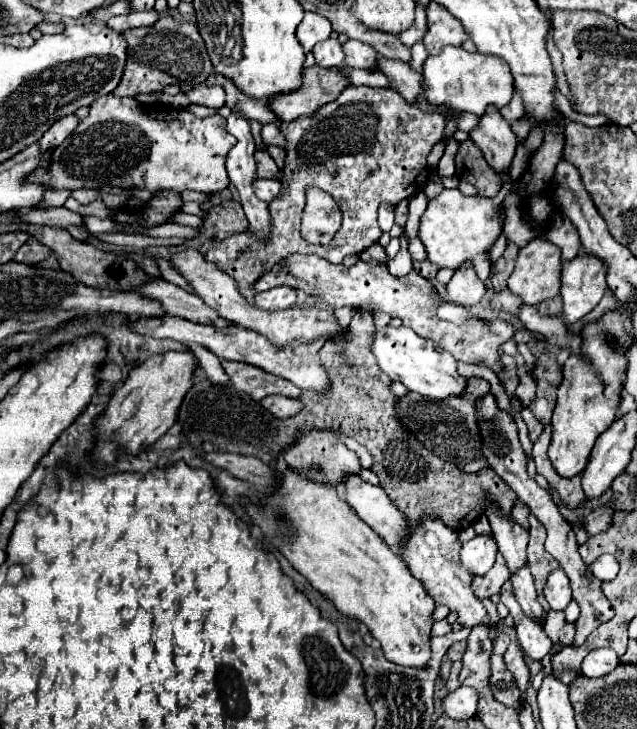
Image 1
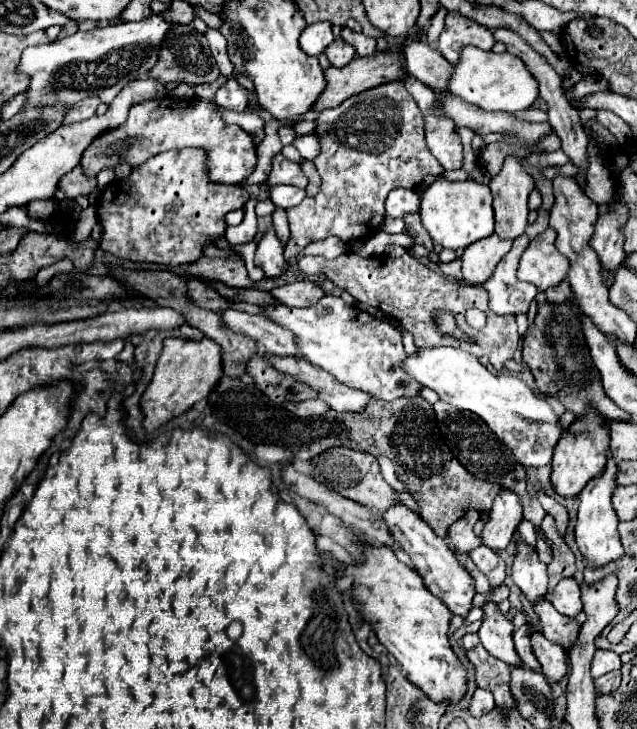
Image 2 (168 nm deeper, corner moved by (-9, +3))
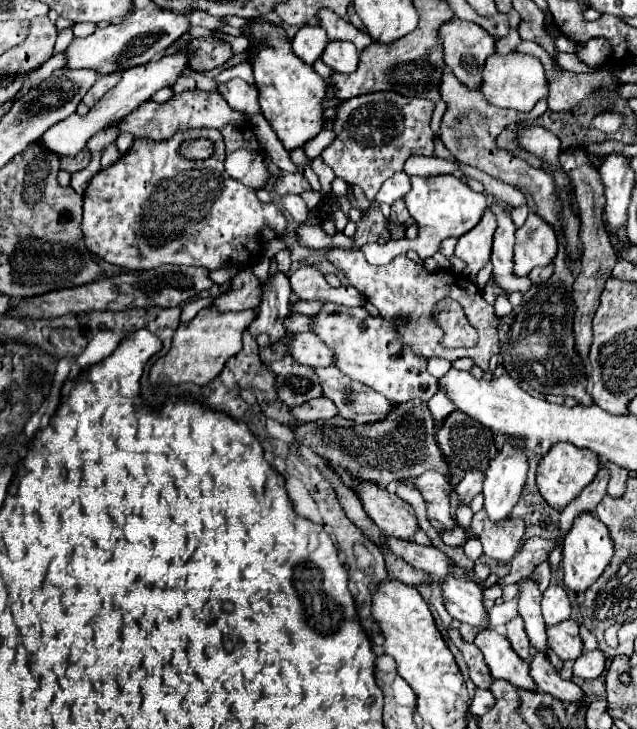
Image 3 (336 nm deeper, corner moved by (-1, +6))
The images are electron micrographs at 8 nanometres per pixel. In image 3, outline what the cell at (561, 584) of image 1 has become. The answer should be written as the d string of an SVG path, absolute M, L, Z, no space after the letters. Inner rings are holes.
M548 586L542 596L542 614L548 626L570 618L570 600L564 586Z

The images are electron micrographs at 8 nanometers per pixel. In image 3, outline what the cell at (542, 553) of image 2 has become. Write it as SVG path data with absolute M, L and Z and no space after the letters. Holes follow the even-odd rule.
M548 560L538 565L535 570L536 576L538 576L538 585L541 593L545 591L545 589L549 586L552 571L550 570L550 566L548 564Z

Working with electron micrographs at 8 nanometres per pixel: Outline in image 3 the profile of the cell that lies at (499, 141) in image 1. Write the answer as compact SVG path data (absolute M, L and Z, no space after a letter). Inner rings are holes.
M494 204L498 228L496 228L496 234L494 234L494 248L492 248L492 256L490 256L490 262L494 266L492 278L506 294L512 294L512 292L524 294L524 292L528 292L532 282L530 282L528 276L516 276L514 274L512 256L514 256L514 244L516 244L516 238L514 238L516 226L512 224L512 220L504 212L504 208L510 208L510 206Z

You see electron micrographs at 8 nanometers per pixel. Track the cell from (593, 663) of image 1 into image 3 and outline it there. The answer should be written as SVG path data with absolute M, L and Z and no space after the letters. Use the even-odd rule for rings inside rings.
M594 650L594 652L584 652L572 666L572 674L592 680L598 678L604 672L604 652Z

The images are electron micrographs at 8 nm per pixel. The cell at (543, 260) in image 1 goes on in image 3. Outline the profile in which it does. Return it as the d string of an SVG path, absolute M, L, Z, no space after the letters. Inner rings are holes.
M530 212L524 226L516 230L514 274L528 276L532 268L550 264L556 250L558 238L554 228L546 224L538 214Z

